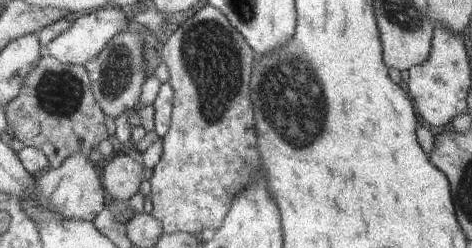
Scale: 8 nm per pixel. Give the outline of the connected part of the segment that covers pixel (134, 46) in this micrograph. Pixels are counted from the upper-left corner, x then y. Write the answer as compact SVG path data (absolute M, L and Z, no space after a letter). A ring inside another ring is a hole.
M130 30L118 33L111 41L108 41L105 49L99 55L82 65L89 74L95 101L104 115L115 119L125 110L133 109L138 102L142 85L146 79L145 74L147 74L142 50L144 45L141 47L141 42L144 42L143 38L143 34L132 33Z

